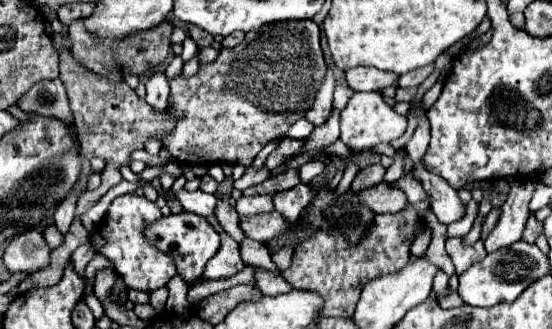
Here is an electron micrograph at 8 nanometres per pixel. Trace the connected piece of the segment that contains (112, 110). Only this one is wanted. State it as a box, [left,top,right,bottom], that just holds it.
[20,19,326,293]

